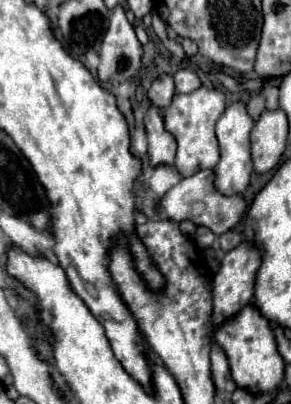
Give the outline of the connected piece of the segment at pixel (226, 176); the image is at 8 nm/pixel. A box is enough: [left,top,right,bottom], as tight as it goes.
[216,102,254,194]

